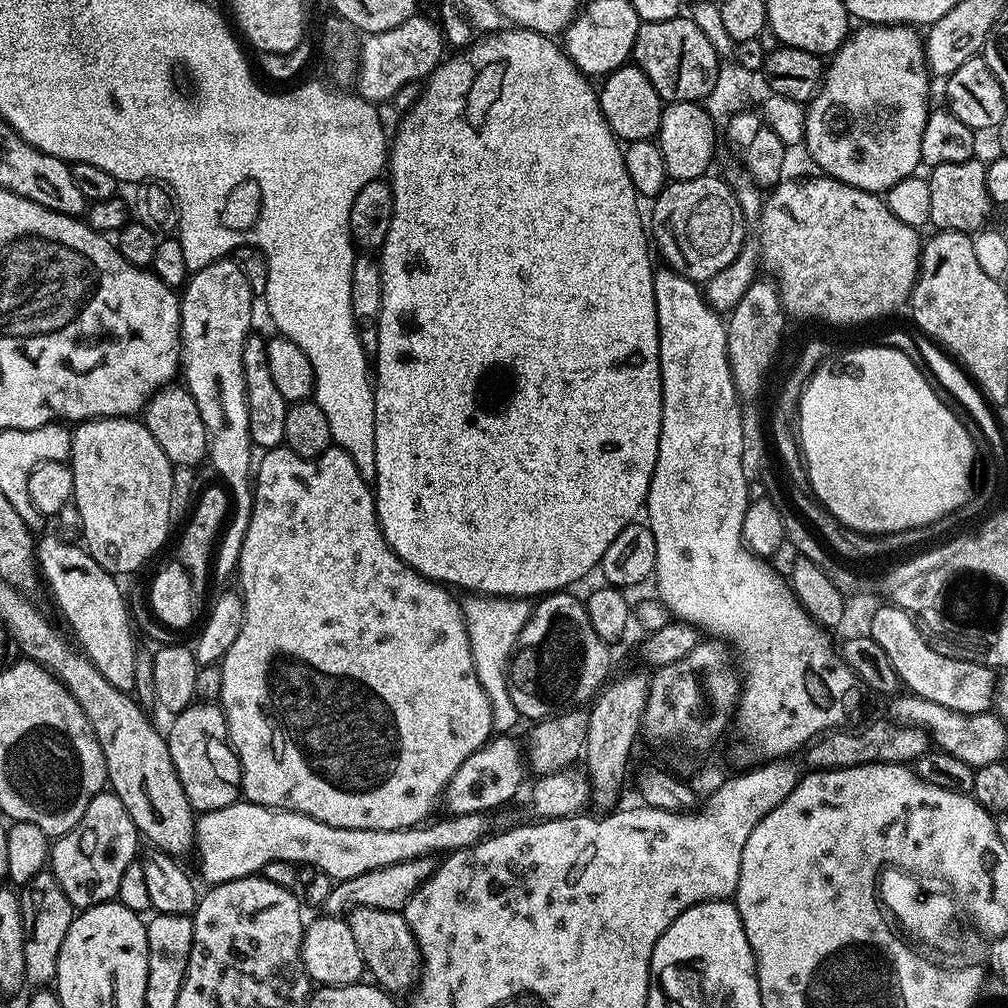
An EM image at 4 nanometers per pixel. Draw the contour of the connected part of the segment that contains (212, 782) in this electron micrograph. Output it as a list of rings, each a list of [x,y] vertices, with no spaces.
[[[193,702],[188,707],[183,708],[182,711],[175,713],[171,720],[172,725],[166,728],[170,758],[174,762],[174,770],[182,782],[182,790],[186,790],[186,798],[190,802],[192,809],[197,813],[213,812],[214,810],[222,810],[222,806],[230,806],[237,803],[242,796],[242,778],[224,776],[222,770],[218,768],[220,764],[208,760],[210,744],[206,744],[206,740],[212,738],[212,702]]]

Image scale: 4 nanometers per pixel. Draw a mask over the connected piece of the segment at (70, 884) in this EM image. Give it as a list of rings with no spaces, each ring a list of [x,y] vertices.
[[[105,790],[97,793],[90,802],[90,806],[86,806],[86,814],[82,814],[80,821],[65,836],[55,837],[51,841],[50,871],[60,883],[66,898],[70,898],[73,909],[93,908],[96,904],[107,904],[117,899],[122,874],[138,856],[136,840],[138,841],[138,833],[126,806],[122,806],[115,792]]]

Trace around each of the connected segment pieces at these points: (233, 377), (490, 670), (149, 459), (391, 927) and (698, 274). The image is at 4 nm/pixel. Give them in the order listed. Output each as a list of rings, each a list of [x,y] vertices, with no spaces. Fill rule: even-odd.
[[[225,258],[193,273],[180,297],[183,383],[194,398],[198,414],[202,414],[202,422],[208,431],[207,459],[212,460],[217,474],[221,476],[219,479],[230,489],[234,501],[234,511],[214,552],[215,575],[231,577],[236,571],[244,534],[248,529],[254,491],[254,445],[248,425],[248,395],[242,366],[242,350],[252,330],[254,293],[235,259]]]
[[[468,594],[465,597],[462,600],[464,625],[468,631],[478,682],[482,682],[492,703],[492,727],[497,733],[508,734],[513,731],[511,728],[522,720],[520,711],[514,706],[510,691],[510,657],[517,647],[522,626],[526,626],[526,622],[532,616],[533,605],[524,598],[503,598],[491,594]]]
[[[110,416],[98,420],[86,420],[77,423],[71,429],[71,435],[72,451],[70,467],[73,472],[72,500],[74,501],[74,506],[76,504],[77,514],[80,515],[80,528],[84,531],[84,540],[82,539],[83,547],[92,555],[94,562],[98,562],[98,566],[102,566],[107,572],[123,578],[127,572],[138,571],[168,540],[168,527],[171,526],[172,519],[174,519],[174,513],[172,511],[172,469],[174,465],[172,461],[166,458],[162,446],[158,446],[158,442],[154,442],[154,434],[150,434],[148,427],[136,418]]]
[[[356,908],[347,917],[347,922],[354,934],[354,942],[358,942],[358,950],[364,959],[367,975],[379,987],[389,994],[397,994],[396,992],[408,992],[411,988],[413,991],[419,985],[422,977],[420,948],[416,944],[412,927],[408,925],[408,921],[404,919],[399,911],[388,912],[384,908]]]
[[[712,175],[665,183],[653,203],[656,205],[652,208],[652,224],[650,220],[650,236],[664,255],[663,263],[687,280],[697,282],[706,282],[718,270],[726,270],[738,258],[746,239],[745,221],[737,205],[724,197],[728,192],[727,182]]]

